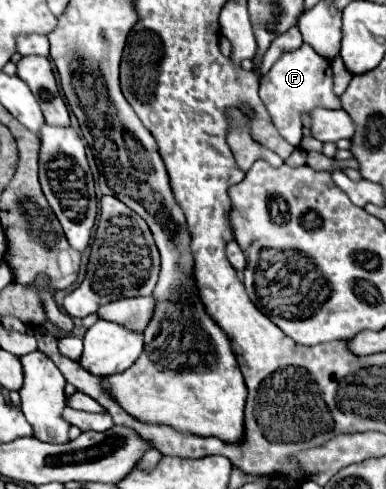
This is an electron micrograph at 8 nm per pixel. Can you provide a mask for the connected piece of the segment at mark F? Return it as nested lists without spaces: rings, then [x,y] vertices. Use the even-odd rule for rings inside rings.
[[[302,44],[298,50],[282,54],[270,72],[260,80],[260,98],[268,108],[274,126],[280,136],[297,147],[302,139],[302,114],[310,114],[314,108],[340,108],[340,98],[332,92],[332,68],[330,62],[314,52],[312,46]]]

